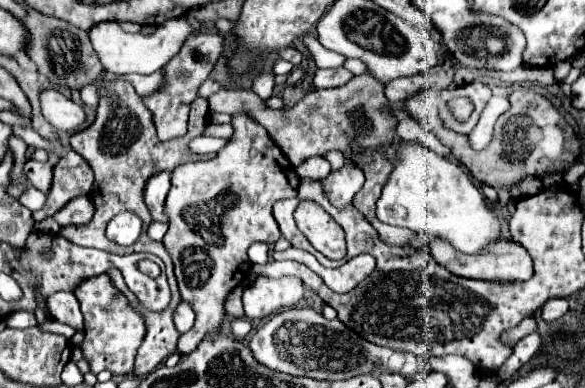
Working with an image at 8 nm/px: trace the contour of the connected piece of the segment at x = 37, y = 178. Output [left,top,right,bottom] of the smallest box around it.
[25,161,53,193]

